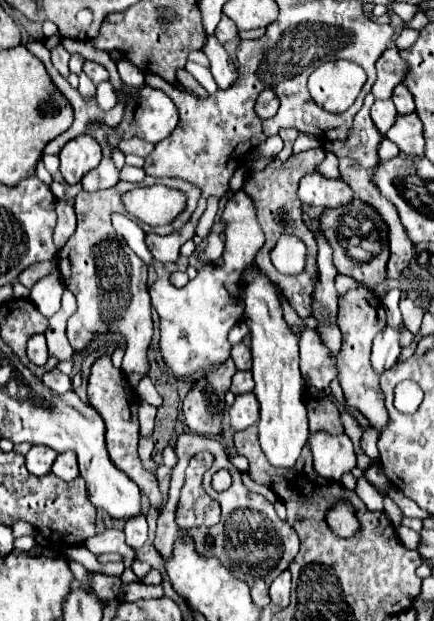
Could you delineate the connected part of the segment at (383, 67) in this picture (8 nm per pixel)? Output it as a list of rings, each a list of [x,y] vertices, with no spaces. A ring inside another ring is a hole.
[[[390,48],[390,50],[386,50],[378,58],[376,70],[378,70],[378,78],[376,78],[374,86],[372,86],[372,94],[376,98],[390,98],[392,96],[392,88],[402,82],[408,66],[400,58],[398,50],[396,48]]]

